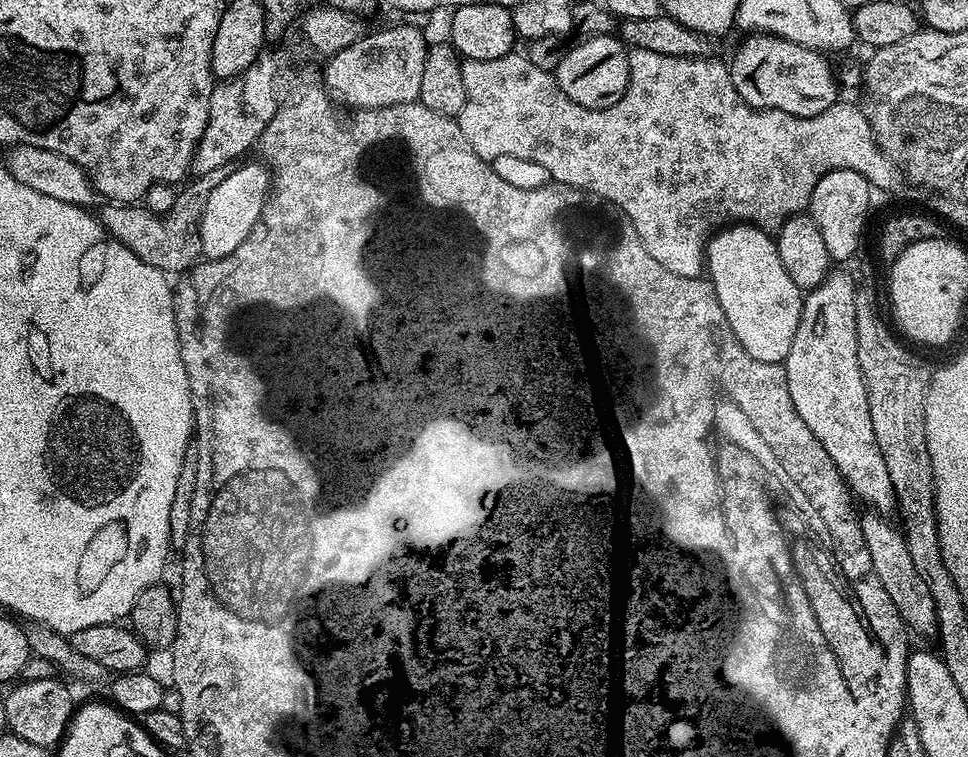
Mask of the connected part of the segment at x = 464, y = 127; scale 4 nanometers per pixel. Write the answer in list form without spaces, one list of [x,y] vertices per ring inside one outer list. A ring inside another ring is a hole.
[[[633,48],[628,53],[626,94],[622,94],[622,98],[618,98],[618,102],[614,102],[614,106],[609,108],[583,108],[570,98],[566,98],[553,73],[534,66],[534,62],[530,62],[527,55],[516,55],[509,54],[489,60],[464,60],[460,65],[462,86],[466,86],[466,102],[460,111],[458,123],[466,142],[470,142],[474,154],[489,162],[497,162],[496,160],[502,159],[503,156],[509,156],[512,160],[525,160],[528,164],[536,163],[538,167],[545,168],[552,175],[549,177],[555,183],[592,192],[607,200],[609,204],[616,205],[634,226],[649,254],[658,262],[662,262],[666,270],[679,276],[700,276],[705,271],[709,239],[729,218],[736,222],[755,224],[756,227],[765,230],[779,230],[792,216],[803,213],[807,209],[808,203],[812,201],[814,186],[818,186],[818,178],[830,174],[830,170],[854,170],[862,174],[862,178],[866,178],[873,189],[880,191],[881,188],[884,192],[894,191],[906,180],[905,173],[901,172],[900,167],[880,148],[880,143],[876,140],[870,122],[859,103],[837,102],[822,110],[822,114],[813,116],[795,116],[773,108],[751,108],[738,94],[738,90],[734,90],[734,82],[728,73],[729,65],[725,61],[723,64],[720,60],[703,56],[671,56],[654,54],[654,50]]]

